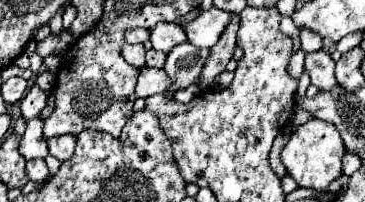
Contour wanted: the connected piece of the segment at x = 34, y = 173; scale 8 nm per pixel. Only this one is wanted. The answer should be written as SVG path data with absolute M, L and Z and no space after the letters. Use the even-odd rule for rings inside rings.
M27 160L25 172L27 172L27 176L29 176L31 182L43 182L49 176L45 160Z

